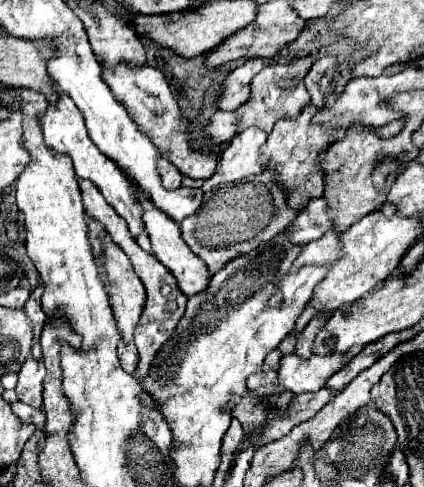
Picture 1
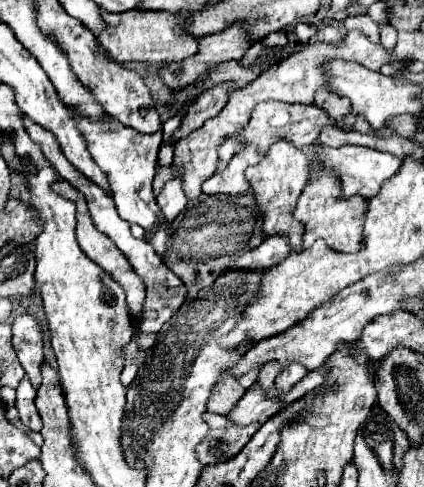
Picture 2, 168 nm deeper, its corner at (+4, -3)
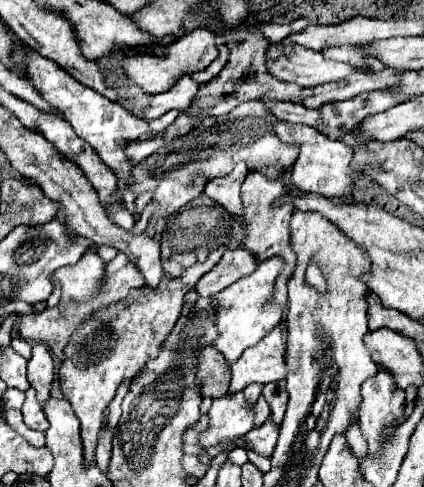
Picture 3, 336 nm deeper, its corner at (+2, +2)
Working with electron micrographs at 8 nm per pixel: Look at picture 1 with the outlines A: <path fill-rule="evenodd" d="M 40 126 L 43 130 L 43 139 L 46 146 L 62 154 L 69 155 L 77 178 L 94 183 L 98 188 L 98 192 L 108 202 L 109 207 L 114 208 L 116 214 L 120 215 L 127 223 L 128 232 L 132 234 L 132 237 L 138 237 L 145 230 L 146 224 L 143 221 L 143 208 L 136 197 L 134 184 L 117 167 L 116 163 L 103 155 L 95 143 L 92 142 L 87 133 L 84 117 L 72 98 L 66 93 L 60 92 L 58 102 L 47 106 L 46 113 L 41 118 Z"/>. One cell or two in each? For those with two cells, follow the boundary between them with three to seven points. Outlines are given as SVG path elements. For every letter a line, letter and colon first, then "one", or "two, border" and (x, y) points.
A: one

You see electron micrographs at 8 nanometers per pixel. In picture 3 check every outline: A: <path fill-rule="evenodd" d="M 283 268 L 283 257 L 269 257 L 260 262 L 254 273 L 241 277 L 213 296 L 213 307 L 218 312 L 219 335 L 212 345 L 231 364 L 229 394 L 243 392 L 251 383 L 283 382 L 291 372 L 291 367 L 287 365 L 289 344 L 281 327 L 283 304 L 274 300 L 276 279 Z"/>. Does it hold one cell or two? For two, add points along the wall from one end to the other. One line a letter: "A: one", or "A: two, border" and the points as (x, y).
A: two, border (280, 325), (277, 324), (259, 341), (249, 346), (230, 363)

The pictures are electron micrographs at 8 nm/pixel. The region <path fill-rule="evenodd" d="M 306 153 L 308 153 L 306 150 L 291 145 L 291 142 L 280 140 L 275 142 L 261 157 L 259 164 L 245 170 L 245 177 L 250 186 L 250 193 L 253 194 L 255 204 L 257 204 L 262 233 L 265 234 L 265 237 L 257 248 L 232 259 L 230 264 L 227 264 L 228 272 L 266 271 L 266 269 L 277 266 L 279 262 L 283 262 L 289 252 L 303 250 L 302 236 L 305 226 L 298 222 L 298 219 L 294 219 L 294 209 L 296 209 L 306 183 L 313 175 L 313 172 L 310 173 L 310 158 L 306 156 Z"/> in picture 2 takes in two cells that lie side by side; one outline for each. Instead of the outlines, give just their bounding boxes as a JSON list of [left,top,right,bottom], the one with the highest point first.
[[245,140,311,251],[227,234,291,271]]

